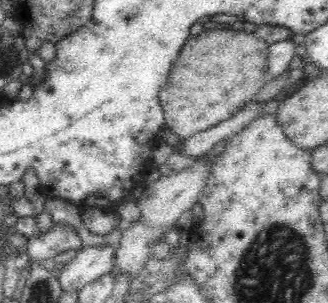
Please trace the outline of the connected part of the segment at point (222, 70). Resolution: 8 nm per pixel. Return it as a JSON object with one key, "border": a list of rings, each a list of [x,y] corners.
{"border":[[[204,29],[188,38],[181,47],[177,63],[173,62],[168,80],[160,89],[165,126],[182,142],[241,109],[271,79],[268,47],[269,44],[253,32],[237,29]]]}

